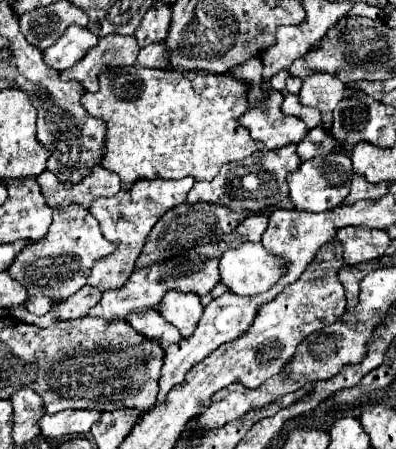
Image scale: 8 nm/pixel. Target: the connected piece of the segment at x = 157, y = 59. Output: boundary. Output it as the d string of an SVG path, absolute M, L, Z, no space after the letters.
M156 41L156 43L142 47L138 53L138 63L144 67L174 71L174 67L170 65L170 53L168 53L164 41Z

